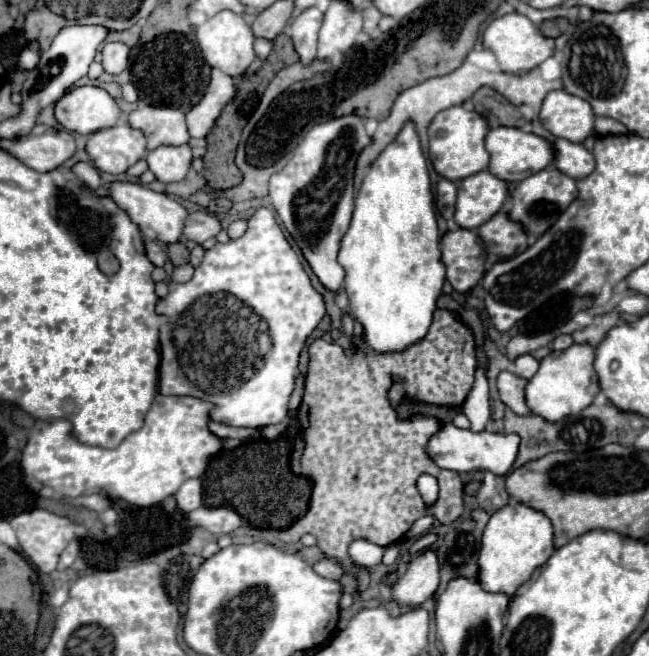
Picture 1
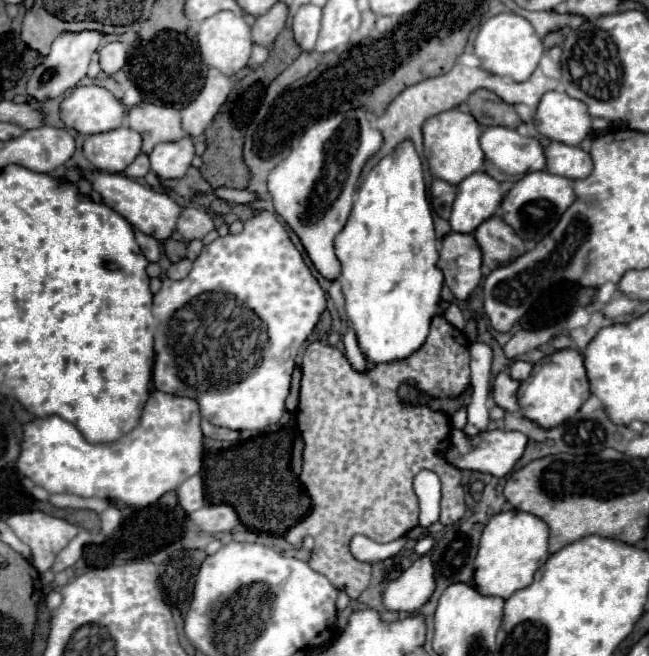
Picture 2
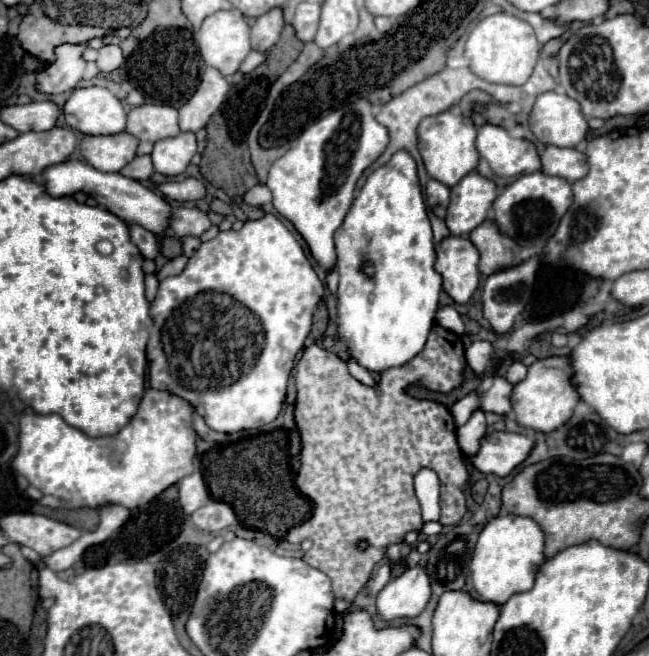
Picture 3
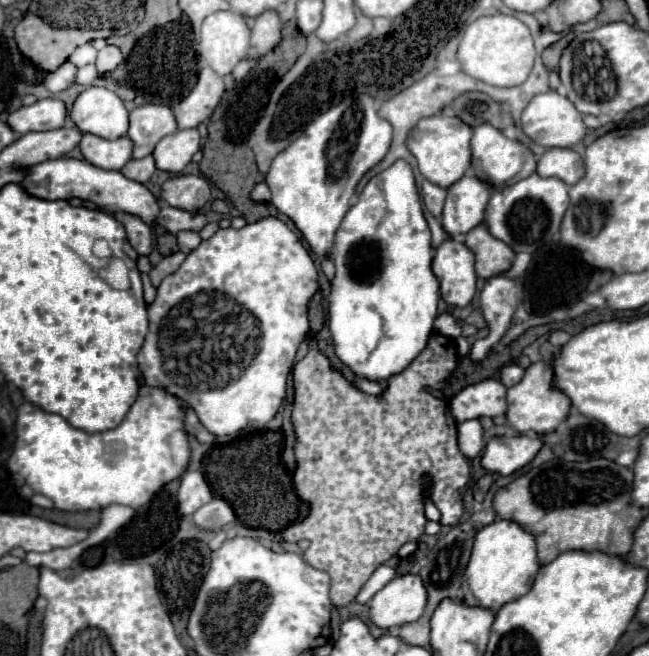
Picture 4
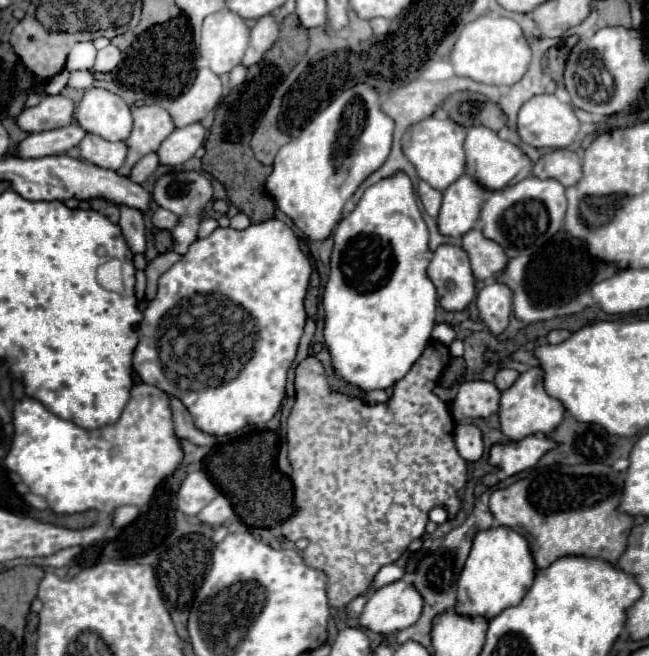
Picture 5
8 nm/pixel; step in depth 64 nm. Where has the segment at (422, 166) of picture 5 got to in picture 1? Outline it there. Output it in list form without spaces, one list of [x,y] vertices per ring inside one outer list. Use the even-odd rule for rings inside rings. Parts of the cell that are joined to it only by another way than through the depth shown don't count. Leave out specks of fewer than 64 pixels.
[[[454,106],[446,112],[440,112],[434,118],[434,124],[430,124],[430,160],[436,172],[448,180],[458,182],[466,176],[486,170],[490,164],[490,154],[484,146],[488,130],[488,120],[482,114],[474,114],[474,110],[466,110],[464,106]]]

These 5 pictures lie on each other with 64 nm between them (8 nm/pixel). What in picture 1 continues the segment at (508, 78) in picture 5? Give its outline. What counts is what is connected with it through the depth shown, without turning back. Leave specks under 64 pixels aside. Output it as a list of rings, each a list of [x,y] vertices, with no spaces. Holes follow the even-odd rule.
[[[512,12],[506,16],[500,16],[496,20],[492,20],[488,24],[488,28],[482,34],[482,46],[492,50],[500,62],[500,68],[504,72],[512,72],[512,74],[520,74],[520,72],[528,72],[532,68],[536,68],[538,64],[542,64],[546,58],[550,58],[556,52],[556,42],[554,38],[548,38],[540,32],[540,28],[528,20],[526,16]]]

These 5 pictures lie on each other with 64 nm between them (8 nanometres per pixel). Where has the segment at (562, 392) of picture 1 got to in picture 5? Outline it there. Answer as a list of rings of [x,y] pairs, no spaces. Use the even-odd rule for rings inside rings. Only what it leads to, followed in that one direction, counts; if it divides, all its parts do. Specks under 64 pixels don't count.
[[[534,366],[530,370],[526,370],[524,374],[520,374],[520,378],[506,390],[502,392],[500,398],[500,426],[502,432],[510,438],[510,440],[522,440],[524,436],[530,434],[550,434],[558,428],[558,424],[564,418],[564,404],[552,396],[546,394],[544,390],[544,372],[540,366]]]

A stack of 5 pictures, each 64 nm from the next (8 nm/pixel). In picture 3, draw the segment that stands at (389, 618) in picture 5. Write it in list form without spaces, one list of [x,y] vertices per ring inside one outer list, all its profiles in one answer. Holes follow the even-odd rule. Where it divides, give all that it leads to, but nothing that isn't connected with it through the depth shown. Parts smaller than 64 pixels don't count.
[[[408,568],[402,576],[390,580],[376,598],[378,614],[386,620],[394,618],[414,618],[428,604],[432,594],[430,578],[426,568]]]

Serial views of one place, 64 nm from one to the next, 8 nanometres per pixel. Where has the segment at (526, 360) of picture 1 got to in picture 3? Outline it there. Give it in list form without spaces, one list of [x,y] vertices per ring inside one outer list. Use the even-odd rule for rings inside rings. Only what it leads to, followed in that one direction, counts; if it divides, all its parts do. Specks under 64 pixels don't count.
[[[512,362],[508,368],[506,368],[506,378],[512,382],[512,384],[518,384],[520,380],[524,380],[528,374],[528,368],[522,364],[522,362]]]

